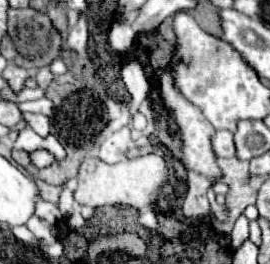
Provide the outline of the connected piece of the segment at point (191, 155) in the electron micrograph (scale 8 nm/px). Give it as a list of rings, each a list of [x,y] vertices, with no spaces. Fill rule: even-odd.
[[[166,69],[160,77],[160,89],[162,89],[162,97],[164,97],[164,103],[168,105],[168,109],[172,109],[174,113],[174,119],[180,127],[180,133],[182,133],[182,153],[184,153],[184,167],[186,169],[192,169],[208,179],[214,179],[220,175],[218,167],[216,167],[216,157],[214,157],[214,151],[210,147],[210,137],[214,133],[214,127],[208,123],[208,119],[202,115],[202,111],[190,103],[176,87],[174,83],[174,71]]]

